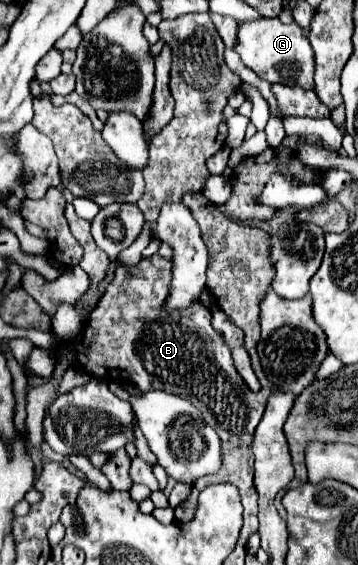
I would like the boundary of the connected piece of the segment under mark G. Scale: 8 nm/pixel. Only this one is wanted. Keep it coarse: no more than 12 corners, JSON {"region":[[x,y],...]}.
{"region":[[263,18],[239,26],[241,60],[267,82],[313,86],[301,28]]}

